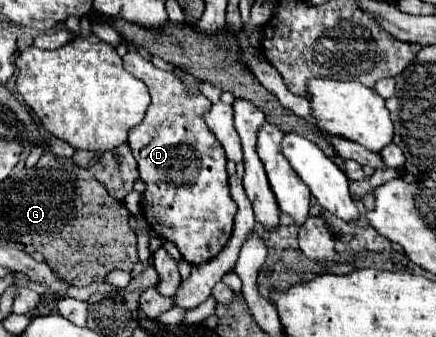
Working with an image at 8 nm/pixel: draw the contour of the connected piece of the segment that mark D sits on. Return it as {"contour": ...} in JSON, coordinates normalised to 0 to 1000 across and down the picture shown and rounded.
{"contour":[[[312,148],[284,166],[284,202],[321,231],[349,285],[326,368],[303,380],[294,409],[321,528],[339,552],[326,629],[358,694],[408,730],[427,777],[440,789],[468,783],[518,730],[541,635],[523,564],[514,445],[463,356],[468,332],[482,320],[482,297],[463,279],[427,279],[408,226],[358,202]]]}

